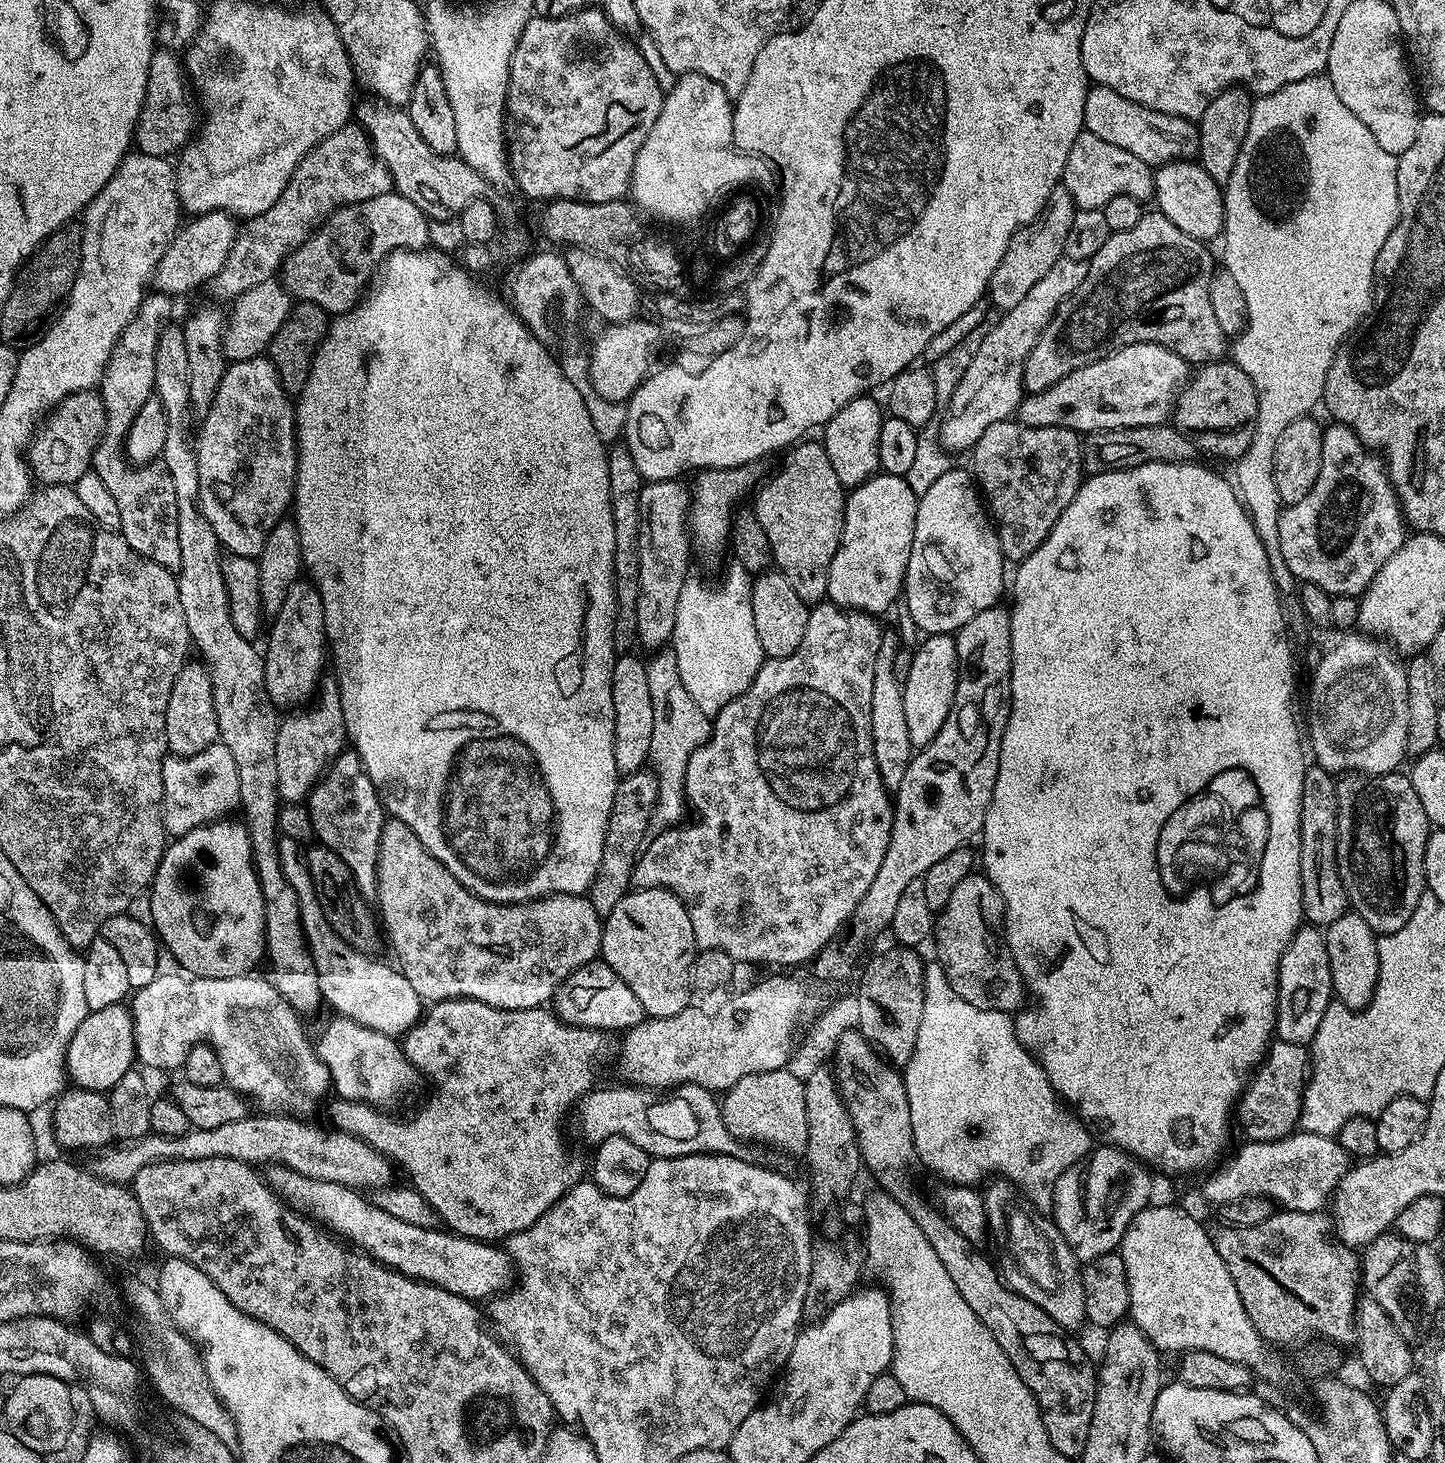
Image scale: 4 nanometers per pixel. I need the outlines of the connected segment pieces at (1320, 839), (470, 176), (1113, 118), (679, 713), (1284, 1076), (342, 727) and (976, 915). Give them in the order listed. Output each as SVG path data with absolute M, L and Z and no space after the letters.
M1309 763L1304 770L1302 782L1302 810L1300 811L1300 877L1302 878L1302 910L1304 920L1321 930L1330 922L1338 922L1350 910L1348 895L1342 886L1336 861L1336 835L1338 834L1338 798L1336 797L1337 777L1327 772L1321 764Z
M367 98L355 105L354 120L363 128L368 140L372 143L372 148L376 151L376 157L386 166L386 170L392 179L392 187L402 198L410 198L418 210L422 210L425 216L431 220L450 220L459 217L460 211L464 209L472 200L479 200L485 195L486 182L466 162L461 160L459 155L439 156L422 142L422 134L414 130L414 122L410 122L407 111L403 107L394 104L385 104L379 98Z
M1101 84L1089 87L1086 94L1084 131L1153 166L1169 164L1172 160L1190 160L1200 151L1200 129L1193 121L1130 102L1130 98L1122 98L1118 90Z
M665 646L653 656L656 657L647 661L650 698L654 698L654 739L650 742L648 758L651 771L658 778L658 798L650 825L651 831L657 833L665 828L677 827L685 819L684 775L688 755L708 741L708 735L712 733L712 720L702 714L702 710L694 706L694 698L686 694L686 686L682 686L678 678L678 658L674 658L671 647Z
M1276 1038L1268 1045L1268 1053L1251 1073L1250 1079L1234 1109L1235 1119L1249 1141L1274 1142L1297 1131L1300 1106L1310 1075L1310 1052L1305 1045Z
M321 679L314 699L299 710L285 715L288 717L279 721L276 730L278 790L285 803L303 803L325 768L332 763L335 756L345 751L348 744L346 722L342 718L340 688L335 679Z
M969 874L966 878L962 878L962 882L958 882L954 894L950 894L950 902L935 917L935 940L935 959L942 966L946 978L950 982L954 994L958 994L958 998L970 1002L970 1006L978 1006L978 1010L994 1010L1009 1014L1015 1013L1025 1003L1025 1001L1023 1002L1024 996L1026 997L1024 979L1010 954L1008 943L1004 940L1004 903L998 890L988 881L987 876Z

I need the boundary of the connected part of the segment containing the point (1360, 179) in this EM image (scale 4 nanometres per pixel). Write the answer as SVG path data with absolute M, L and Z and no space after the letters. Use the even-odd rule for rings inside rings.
M1321 74L1318 76L1311 76L1305 80L1298 82L1290 82L1286 86L1282 86L1278 90L1274 90L1274 94L1266 94L1265 96L1256 96L1252 105L1252 113L1250 114L1250 130L1246 130L1246 142L1242 142L1242 150L1238 150L1238 162L1234 162L1234 174L1230 174L1228 183L1223 189L1224 194L1224 231L1222 233L1222 241L1224 240L1224 264L1222 264L1223 271L1234 274L1234 282L1238 282L1238 287L1242 289L1242 294L1246 298L1246 310L1244 311L1246 323L1244 331L1239 336L1235 337L1233 346L1230 348L1231 359L1235 362L1240 369L1247 374L1250 382L1254 382L1256 387L1256 397L1258 398L1258 414L1256 415L1256 433L1252 435L1250 446L1246 450L1246 454L1235 461L1234 468L1236 468L1236 476L1234 475L1234 487L1240 497L1240 503L1243 504L1244 509L1247 510L1248 516L1254 522L1254 530L1258 530L1258 538L1262 538L1262 546L1266 546L1266 554L1270 566L1274 570L1284 568L1284 559L1282 558L1282 550L1278 542L1278 518L1282 511L1282 501L1278 494L1278 486L1274 482L1274 454L1278 446L1278 438L1282 438L1282 430L1286 430L1286 426L1290 426L1290 422L1294 422L1298 418L1309 415L1313 410L1315 404L1319 405L1324 398L1324 387L1326 386L1326 374L1330 370L1330 366L1336 357L1336 351L1339 350L1341 344L1348 339L1349 335L1356 331L1358 325L1367 317L1370 309L1372 308L1372 293L1374 291L1374 281L1376 278L1376 259L1382 250L1382 242L1386 242L1386 238L1390 238L1390 234L1394 230L1394 226L1400 217L1400 199L1398 198L1398 178L1396 177L1396 161L1397 157L1391 156L1386 150L1382 150L1382 146L1378 146L1378 141L1374 138L1374 134L1366 126L1366 122L1361 122L1360 119L1347 108L1342 102L1342 98L1338 98L1338 94L1334 90L1334 86L1328 81L1327 75Z

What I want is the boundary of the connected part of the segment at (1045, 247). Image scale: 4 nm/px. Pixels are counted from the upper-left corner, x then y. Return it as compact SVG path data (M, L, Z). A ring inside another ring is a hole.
M1057 186L1040 213L1016 231L1010 246L1006 246L1002 262L998 262L998 270L994 270L988 283L986 296L989 301L992 299L994 307L1007 310L1018 306L1018 302L1026 298L1027 292L1050 271L1050 266L1063 258L1066 233L1069 232L1077 211L1074 198L1070 198L1063 186Z

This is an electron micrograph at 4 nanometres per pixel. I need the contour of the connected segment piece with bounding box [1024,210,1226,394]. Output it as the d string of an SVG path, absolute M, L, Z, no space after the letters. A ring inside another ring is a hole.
M1158 210L1145 211L1143 218L1130 230L1114 232L1106 246L1088 261L1086 278L1082 278L1074 294L1061 300L1046 330L1040 332L1038 342L1025 358L1025 393L1046 390L1054 382L1066 378L1066 374L1074 374L1074 370L1090 366L1090 362L1098 362L1131 344L1157 344L1169 348L1192 366L1219 361L1223 357L1220 355L1226 352L1226 337L1214 318L1214 309L1210 307L1214 265L1208 248L1211 247L1205 241L1190 238L1190 234L1178 230L1178 226Z

